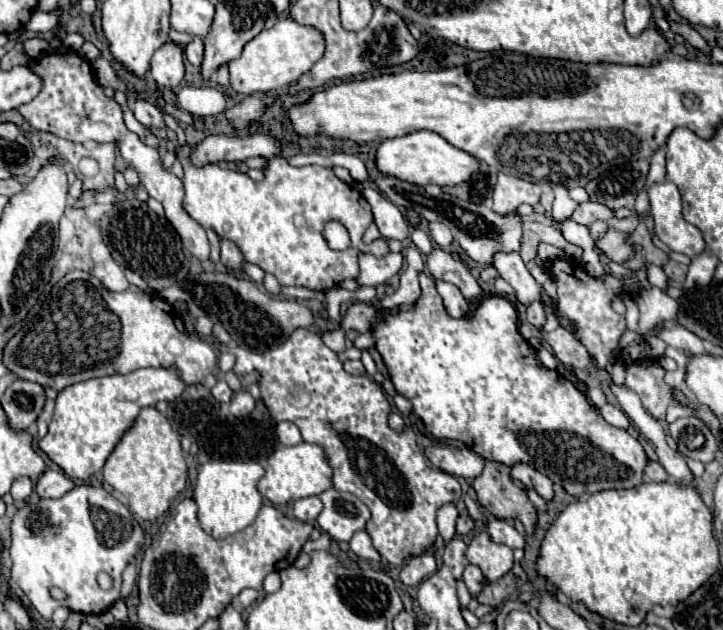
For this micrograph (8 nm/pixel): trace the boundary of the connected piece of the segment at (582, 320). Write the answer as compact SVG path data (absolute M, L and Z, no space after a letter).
M554 260L550 264L550 274L558 284L558 306L568 316L576 328L580 328L580 336L584 336L584 346L592 356L596 356L596 362L606 368L610 364L610 356L618 346L620 336L626 330L624 316L616 314L610 308L610 302L616 298L616 292L622 290L622 282L614 276L606 276L606 282L592 278L584 272L582 266L574 264L572 260Z

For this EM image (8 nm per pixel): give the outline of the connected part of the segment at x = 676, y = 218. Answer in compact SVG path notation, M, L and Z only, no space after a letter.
M670 180L652 184L648 188L648 198L656 236L670 250L682 252L688 258L696 256L696 252L704 252L702 232L682 216L682 200L676 184Z

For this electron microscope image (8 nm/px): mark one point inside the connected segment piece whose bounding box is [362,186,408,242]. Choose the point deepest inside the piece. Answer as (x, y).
(393, 226)

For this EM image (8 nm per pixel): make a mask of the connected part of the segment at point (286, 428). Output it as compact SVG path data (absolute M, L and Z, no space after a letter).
M278 422L276 424L276 434L278 434L280 444L286 444L286 446L292 446L292 444L300 444L302 442L302 436L300 436L298 426L292 424L292 422Z

